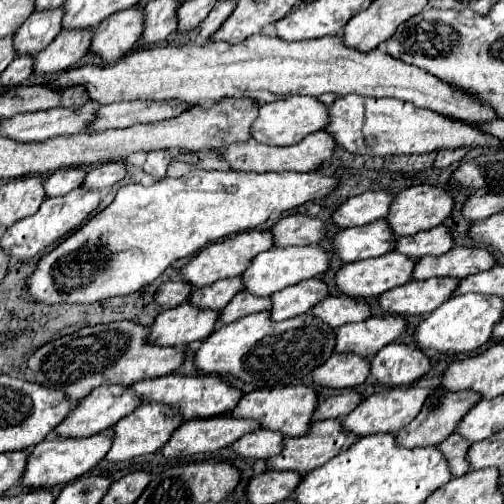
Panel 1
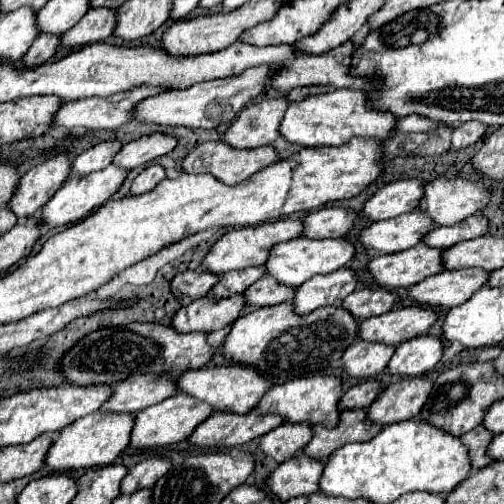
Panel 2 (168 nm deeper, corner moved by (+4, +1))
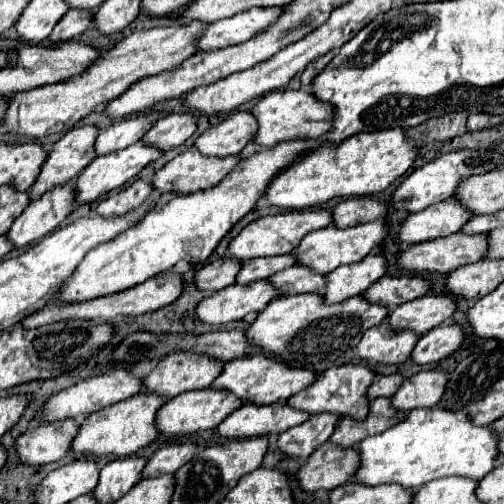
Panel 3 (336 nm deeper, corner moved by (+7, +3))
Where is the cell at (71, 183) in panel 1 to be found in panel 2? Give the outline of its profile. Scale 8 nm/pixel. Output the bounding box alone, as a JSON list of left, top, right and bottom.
[72,140,122,174]

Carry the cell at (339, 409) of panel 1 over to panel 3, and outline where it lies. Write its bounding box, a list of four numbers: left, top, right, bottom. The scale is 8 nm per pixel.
[367,374,401,400]

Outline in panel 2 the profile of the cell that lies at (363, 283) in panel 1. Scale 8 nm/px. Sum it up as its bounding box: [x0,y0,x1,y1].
[368,242,444,290]

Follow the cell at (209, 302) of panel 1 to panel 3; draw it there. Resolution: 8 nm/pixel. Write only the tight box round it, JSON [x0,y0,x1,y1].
[235,254,293,284]

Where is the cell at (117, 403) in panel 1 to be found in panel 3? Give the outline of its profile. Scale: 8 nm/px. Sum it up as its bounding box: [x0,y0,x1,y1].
[141,354,221,400]

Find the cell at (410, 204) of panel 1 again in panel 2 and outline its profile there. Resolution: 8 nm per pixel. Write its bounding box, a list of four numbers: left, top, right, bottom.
[418,178,490,226]

